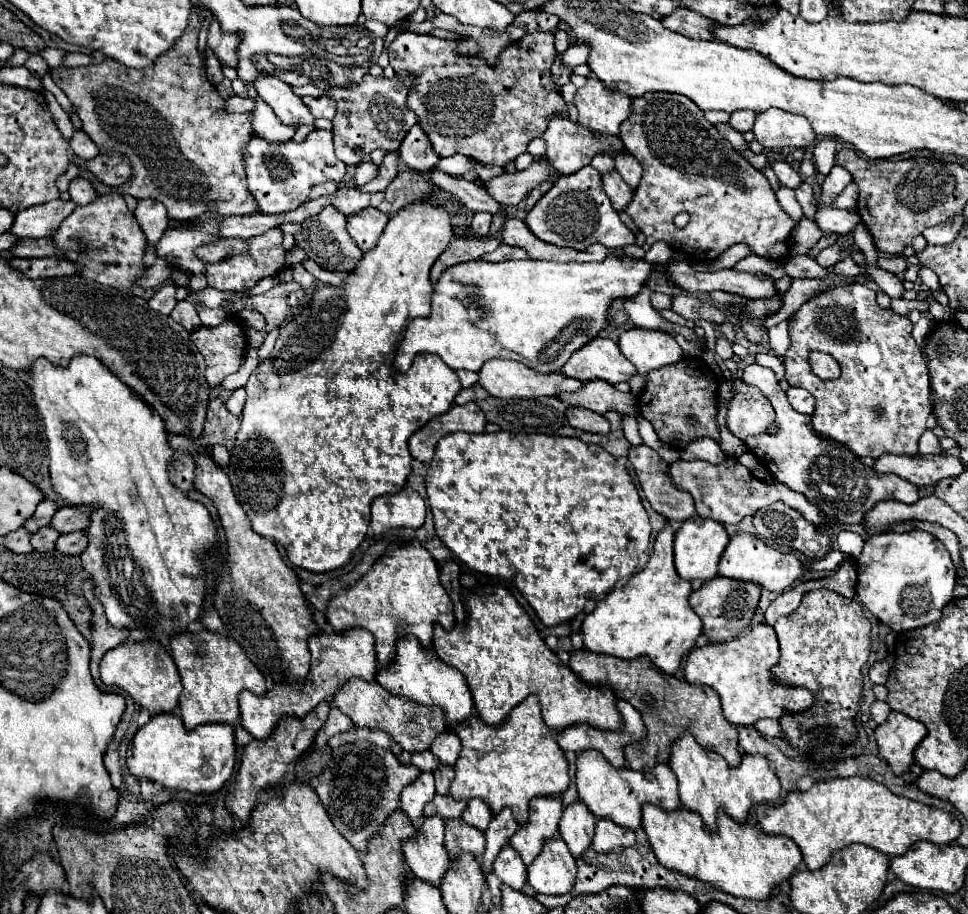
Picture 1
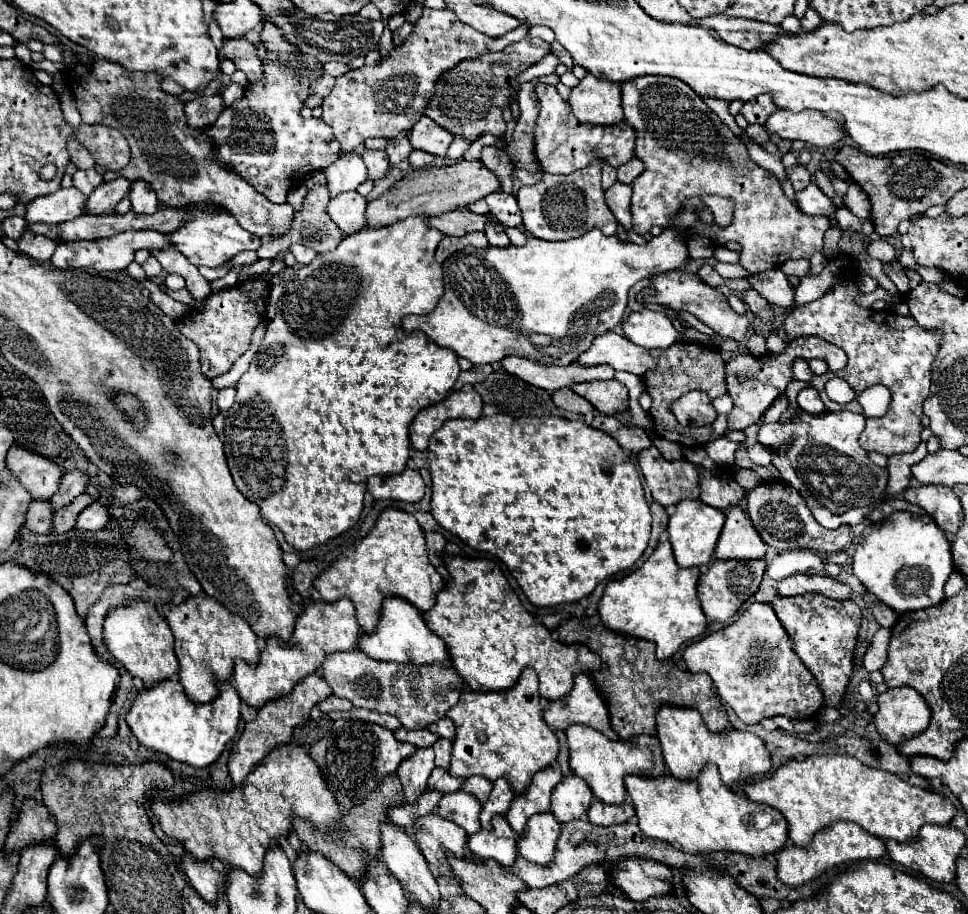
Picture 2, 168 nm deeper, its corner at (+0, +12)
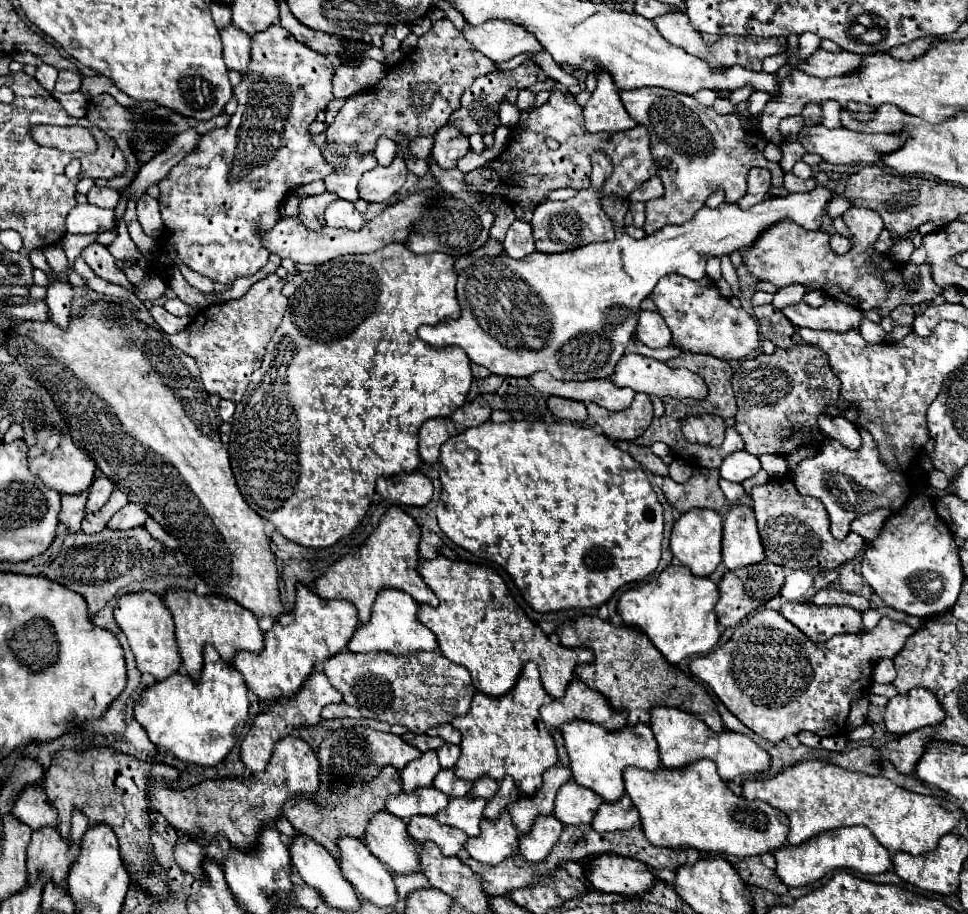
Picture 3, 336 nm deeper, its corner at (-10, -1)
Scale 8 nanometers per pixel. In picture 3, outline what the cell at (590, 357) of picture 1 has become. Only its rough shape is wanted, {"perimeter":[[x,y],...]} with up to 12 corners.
{"perimeter":[[625,354],[611,380],[657,398],[707,396],[701,376]]}

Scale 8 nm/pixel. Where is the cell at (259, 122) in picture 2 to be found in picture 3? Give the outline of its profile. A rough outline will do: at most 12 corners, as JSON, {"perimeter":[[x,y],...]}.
{"perimeter":[[257,32],[237,112],[159,182],[179,264],[227,286],[333,170],[333,62]]}

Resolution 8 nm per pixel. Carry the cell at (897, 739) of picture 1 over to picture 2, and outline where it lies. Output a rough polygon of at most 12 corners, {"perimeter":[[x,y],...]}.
{"perimeter":[[909,687],[877,697],[877,733],[895,747],[923,733],[925,699]]}

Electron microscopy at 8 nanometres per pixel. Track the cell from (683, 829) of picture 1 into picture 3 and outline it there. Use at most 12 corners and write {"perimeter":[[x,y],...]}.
{"perimeter":[[711,760],[625,768],[651,844],[757,856],[787,816],[735,796]]}

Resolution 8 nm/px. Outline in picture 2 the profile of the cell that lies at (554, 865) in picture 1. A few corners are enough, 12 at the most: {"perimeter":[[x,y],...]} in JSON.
{"perimeter":[[533,815],[519,853],[531,863],[553,863],[561,823]]}

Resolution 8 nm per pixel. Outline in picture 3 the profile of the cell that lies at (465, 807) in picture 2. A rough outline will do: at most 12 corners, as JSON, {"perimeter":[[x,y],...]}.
{"perimeter":[[451,798],[441,824],[479,836],[483,798]]}

